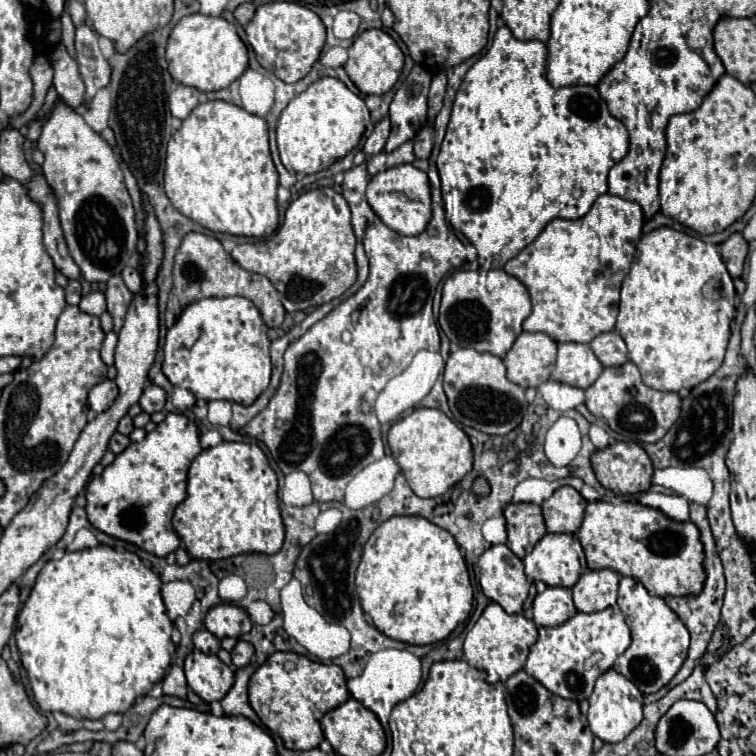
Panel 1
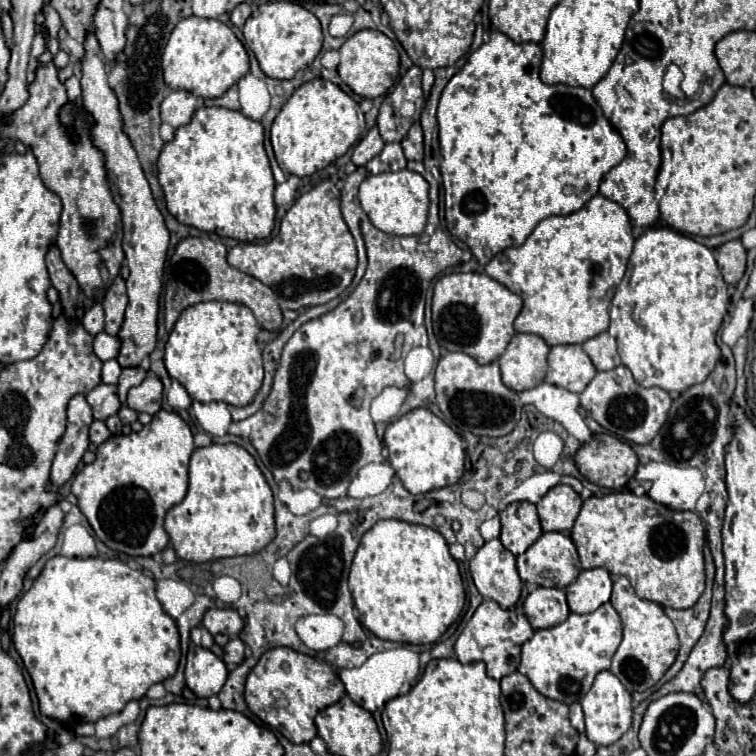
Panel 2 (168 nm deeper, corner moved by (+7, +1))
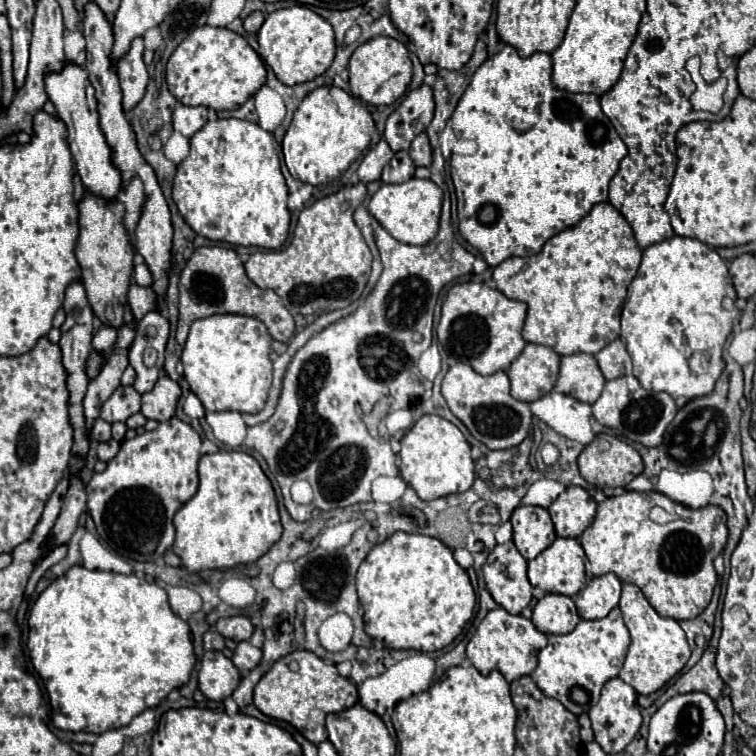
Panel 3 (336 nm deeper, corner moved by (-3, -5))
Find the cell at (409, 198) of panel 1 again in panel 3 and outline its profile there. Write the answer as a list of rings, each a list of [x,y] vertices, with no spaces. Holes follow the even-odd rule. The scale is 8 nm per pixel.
[[[410,178],[408,182],[402,184],[382,184],[380,190],[370,198],[368,210],[382,224],[382,228],[388,230],[398,242],[424,246],[438,232],[440,206],[442,206],[442,190],[432,180]]]

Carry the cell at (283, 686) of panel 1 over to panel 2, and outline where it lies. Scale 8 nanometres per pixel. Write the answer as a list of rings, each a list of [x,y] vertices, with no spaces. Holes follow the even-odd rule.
[[[272,648],[264,652],[248,674],[244,690],[248,708],[294,744],[304,744],[316,738],[314,716],[322,708],[336,704],[344,694],[346,688],[328,662],[320,662],[292,648]]]

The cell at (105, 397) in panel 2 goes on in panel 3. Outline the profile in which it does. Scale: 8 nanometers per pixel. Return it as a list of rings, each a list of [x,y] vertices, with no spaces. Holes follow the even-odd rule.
[[[118,386],[104,402],[100,418],[114,424],[126,422],[132,414],[140,412],[140,394],[132,386]]]

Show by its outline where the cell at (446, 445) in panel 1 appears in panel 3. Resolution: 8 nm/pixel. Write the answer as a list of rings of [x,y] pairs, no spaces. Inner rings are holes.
[[[436,414],[422,416],[400,440],[400,476],[410,484],[418,498],[434,500],[456,492],[466,492],[474,484],[474,460],[464,434],[446,418]]]

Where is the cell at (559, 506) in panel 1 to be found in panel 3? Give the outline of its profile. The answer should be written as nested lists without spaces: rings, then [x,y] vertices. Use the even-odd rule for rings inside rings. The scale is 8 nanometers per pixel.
[[[580,486],[566,488],[548,508],[556,536],[578,538],[594,520],[596,502]]]

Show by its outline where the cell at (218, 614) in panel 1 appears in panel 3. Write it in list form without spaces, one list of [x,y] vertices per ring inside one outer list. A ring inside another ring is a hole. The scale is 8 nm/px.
[[[232,616],[232,618],[220,618],[216,622],[216,630],[224,638],[230,638],[234,642],[244,642],[252,636],[254,626],[252,626],[250,618],[246,618],[246,616]]]

